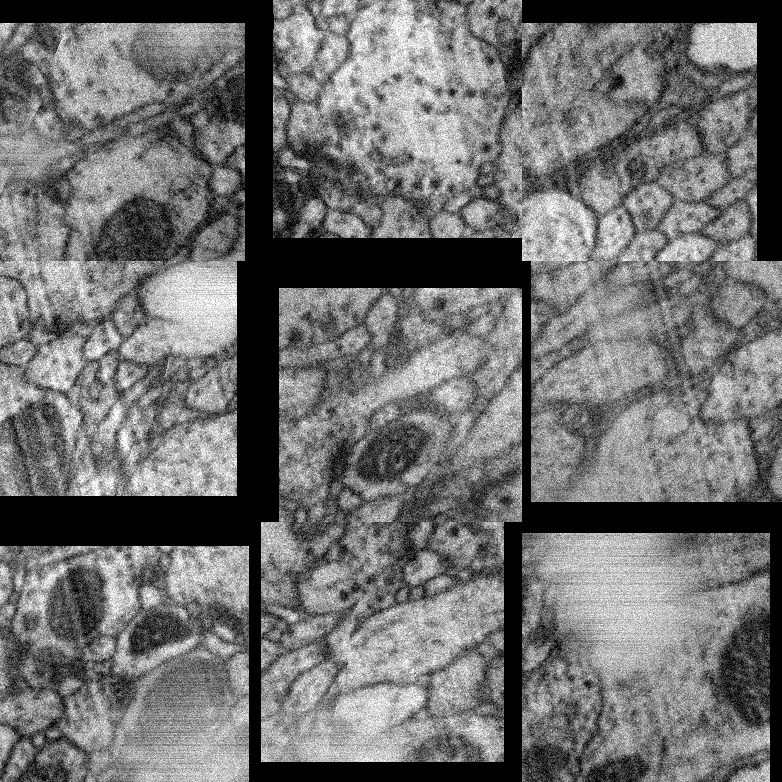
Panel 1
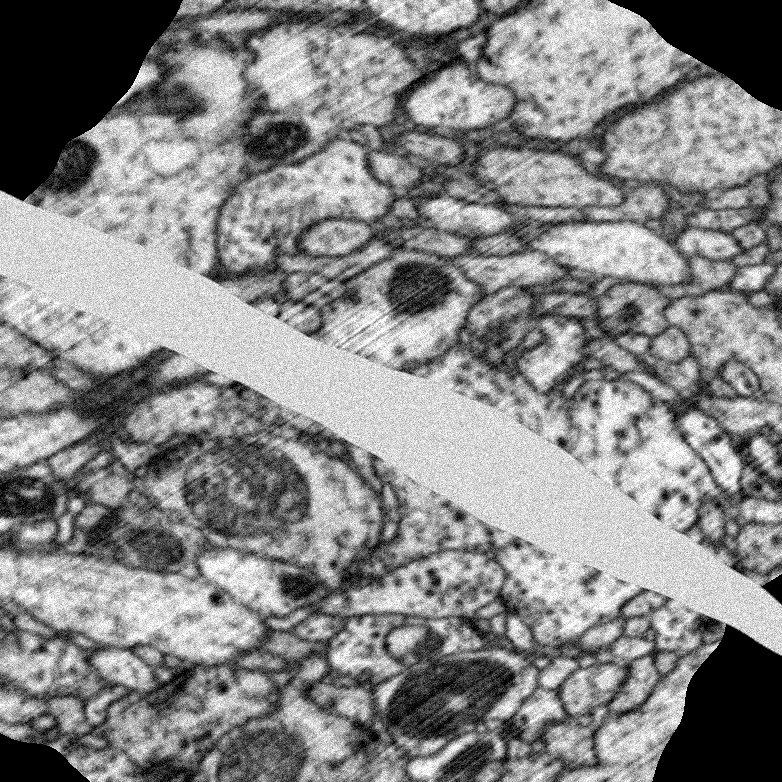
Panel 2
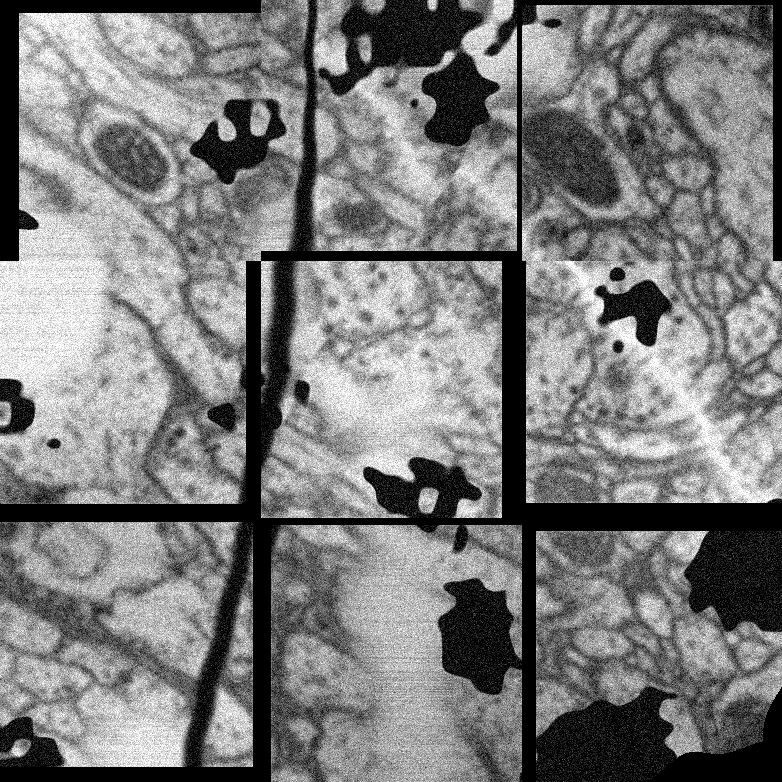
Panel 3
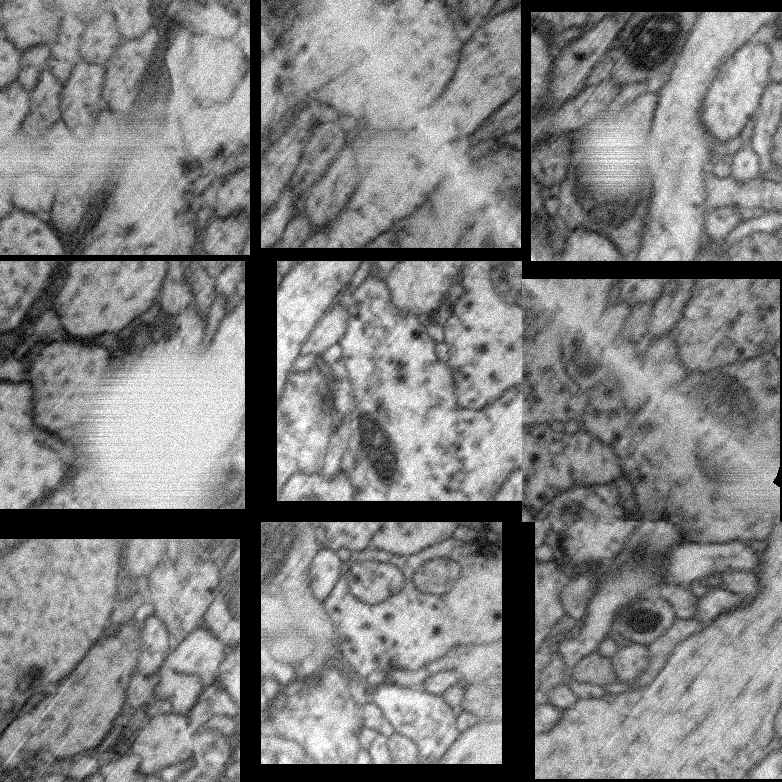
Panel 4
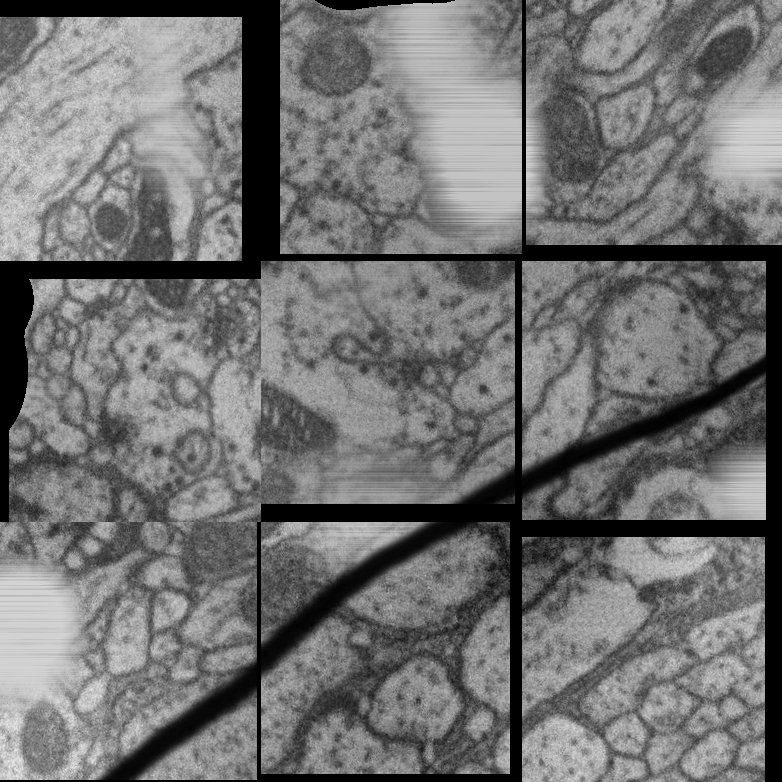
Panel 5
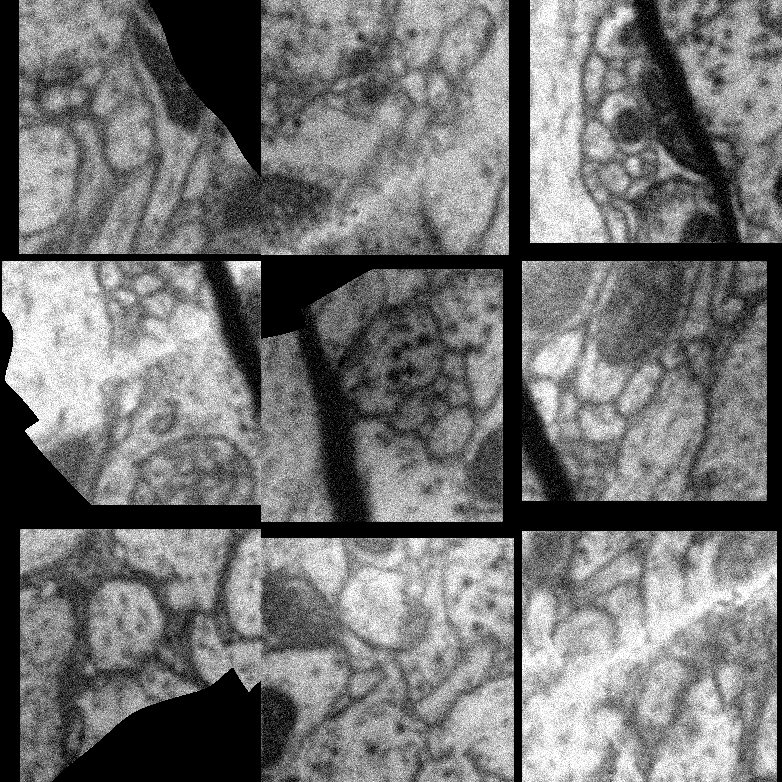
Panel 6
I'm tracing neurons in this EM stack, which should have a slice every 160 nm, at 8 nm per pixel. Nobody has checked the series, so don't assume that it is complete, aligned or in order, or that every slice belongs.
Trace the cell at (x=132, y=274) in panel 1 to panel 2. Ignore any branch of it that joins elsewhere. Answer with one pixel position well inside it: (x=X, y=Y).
(x=722, y=325)

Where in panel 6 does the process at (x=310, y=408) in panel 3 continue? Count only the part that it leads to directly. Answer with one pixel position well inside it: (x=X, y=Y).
(x=262, y=184)

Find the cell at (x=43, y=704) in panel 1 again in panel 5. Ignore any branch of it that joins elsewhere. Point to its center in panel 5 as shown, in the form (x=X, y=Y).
(x=72, y=224)

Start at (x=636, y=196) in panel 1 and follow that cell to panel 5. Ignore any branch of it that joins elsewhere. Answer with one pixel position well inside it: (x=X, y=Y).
(x=661, y=707)

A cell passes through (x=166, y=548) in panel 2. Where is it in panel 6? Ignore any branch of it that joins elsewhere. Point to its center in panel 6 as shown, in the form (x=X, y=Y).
(x=293, y=615)

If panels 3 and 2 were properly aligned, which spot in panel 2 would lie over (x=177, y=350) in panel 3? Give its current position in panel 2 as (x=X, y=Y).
(x=157, y=361)

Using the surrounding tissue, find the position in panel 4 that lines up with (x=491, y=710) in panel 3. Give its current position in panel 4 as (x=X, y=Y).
(x=65, y=555)

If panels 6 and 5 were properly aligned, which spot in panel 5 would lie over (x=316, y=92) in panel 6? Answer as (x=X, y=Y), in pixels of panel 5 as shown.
(x=380, y=355)

